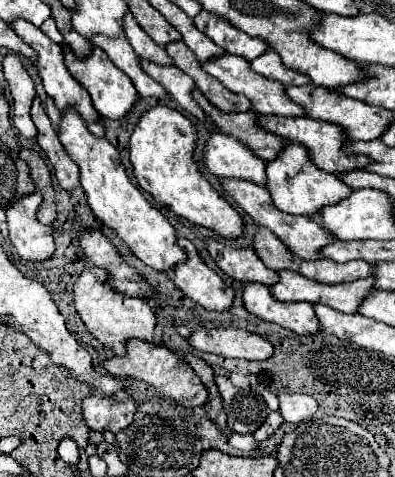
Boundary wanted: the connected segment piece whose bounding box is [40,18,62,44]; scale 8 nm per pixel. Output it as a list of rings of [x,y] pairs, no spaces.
[[[48,18],[48,20],[40,26],[40,30],[42,30],[42,32],[44,32],[52,42],[56,42],[56,44],[60,44],[60,42],[62,42],[62,34],[58,32],[54,18]]]

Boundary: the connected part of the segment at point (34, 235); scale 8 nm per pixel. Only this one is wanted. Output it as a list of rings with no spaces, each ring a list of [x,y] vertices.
[[[34,192],[24,196],[6,210],[12,244],[18,250],[20,258],[32,262],[48,260],[56,250],[52,226],[44,226],[36,218],[40,204],[42,204],[42,194]]]

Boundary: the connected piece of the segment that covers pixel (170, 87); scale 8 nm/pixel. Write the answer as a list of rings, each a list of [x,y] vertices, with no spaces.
[[[140,60],[140,66],[144,68],[144,72],[156,80],[158,84],[164,86],[164,90],[168,92],[168,96],[178,104],[182,106],[186,112],[190,112],[192,116],[196,116],[198,120],[202,122],[208,122],[208,118],[204,116],[204,112],[198,108],[198,104],[192,100],[190,92],[194,88],[194,80],[184,74],[180,68],[176,66],[160,66],[160,64],[154,64],[150,60]]]

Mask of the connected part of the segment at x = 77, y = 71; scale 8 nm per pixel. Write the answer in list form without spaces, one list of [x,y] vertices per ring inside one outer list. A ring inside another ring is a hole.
[[[62,44],[62,50],[66,54],[66,66],[68,70],[72,72],[72,76],[88,90],[92,102],[94,102],[94,108],[96,112],[102,116],[102,118],[112,118],[112,120],[118,120],[122,118],[130,108],[132,104],[136,102],[138,98],[138,92],[132,88],[132,82],[128,80],[128,76],[124,76],[106,56],[100,48],[94,48],[90,56],[86,58],[80,58],[72,52],[72,48],[68,44]]]

